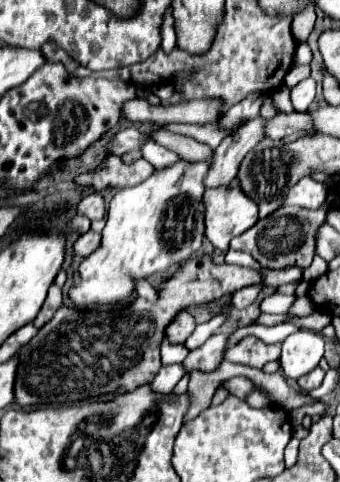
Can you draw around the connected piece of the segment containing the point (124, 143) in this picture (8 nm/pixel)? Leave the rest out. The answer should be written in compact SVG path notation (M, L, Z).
M126 128L126 130L120 130L110 146L110 154L116 154L116 156L122 156L130 150L140 150L140 146L144 146L144 142L152 140L152 134L150 132L140 132L138 128Z

